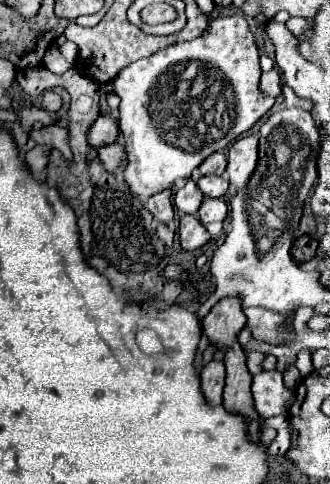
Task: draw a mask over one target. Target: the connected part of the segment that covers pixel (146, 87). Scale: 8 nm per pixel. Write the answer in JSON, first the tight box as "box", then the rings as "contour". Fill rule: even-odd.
{"box":[112,16,274,200],"contour":[[[242,16],[214,18],[210,20],[208,36],[172,44],[122,68],[112,84],[120,96],[118,126],[124,136],[126,162],[116,170],[116,174],[124,178],[130,192],[136,198],[148,200],[150,196],[172,188],[178,178],[190,178],[190,172],[210,154],[224,150],[254,122],[258,122],[274,104],[274,98],[264,96],[258,90],[260,74],[256,40],[250,32],[248,20]]]}

